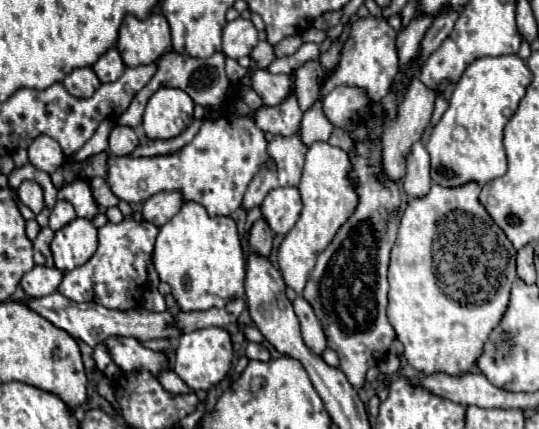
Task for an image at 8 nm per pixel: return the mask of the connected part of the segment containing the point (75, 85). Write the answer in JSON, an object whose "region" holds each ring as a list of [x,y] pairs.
{"region":[[[81,67],[81,69],[75,69],[73,73],[69,73],[63,79],[63,85],[75,97],[91,97],[101,83],[91,67]]]}

